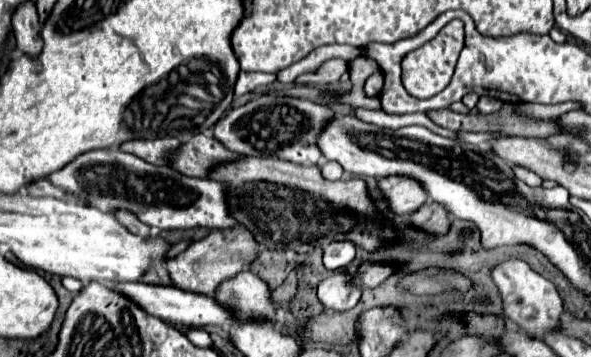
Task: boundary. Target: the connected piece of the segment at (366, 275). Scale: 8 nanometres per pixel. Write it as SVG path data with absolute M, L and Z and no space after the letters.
M365 262L359 266L359 270L355 272L355 280L359 280L363 286L367 288L377 288L381 282L385 282L389 278L389 274L393 274L395 268L393 266L381 266L381 264L371 264Z

